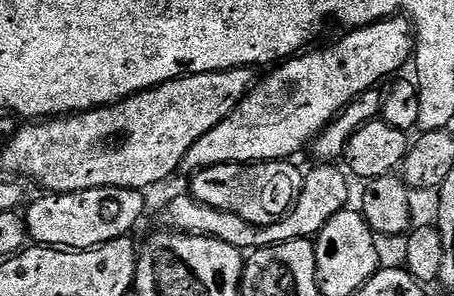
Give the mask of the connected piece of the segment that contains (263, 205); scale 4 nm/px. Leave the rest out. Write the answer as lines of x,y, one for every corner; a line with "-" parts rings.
290,160
281,162
233,162
232,164
220,164
212,168
204,168
199,170
197,174
189,179
189,193
196,200
200,200
204,204
208,204
214,208
220,208
224,212
236,212
236,216
244,216
244,220
248,220
252,226
270,226
274,222
278,222
290,207
293,206
298,193
302,191
303,171
294,167
295,163

